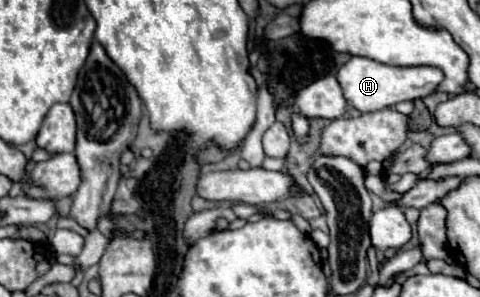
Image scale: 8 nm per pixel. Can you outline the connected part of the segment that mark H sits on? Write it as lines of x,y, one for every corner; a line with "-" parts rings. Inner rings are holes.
351,57
345,65
339,67
337,81
341,85
341,91
345,93
345,101
349,101
353,109
369,113
393,107
407,99
423,99
431,95
443,81
443,73
435,67
391,67
367,57

